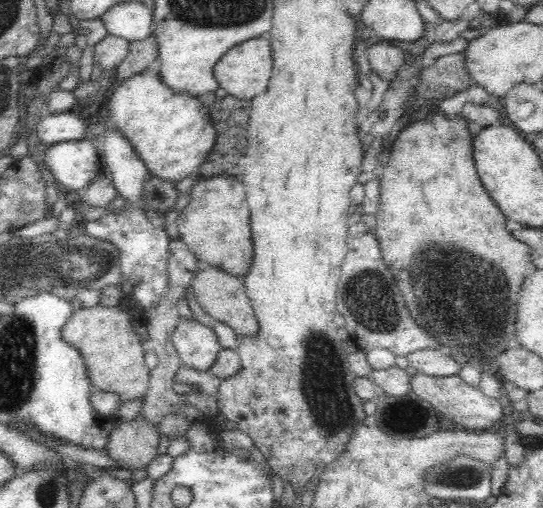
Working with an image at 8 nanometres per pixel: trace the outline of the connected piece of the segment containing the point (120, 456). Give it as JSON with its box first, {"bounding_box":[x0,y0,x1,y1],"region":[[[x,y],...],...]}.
{"bounding_box":[103,416,159,472],"region":[[[138,416],[132,421],[116,425],[108,436],[108,441],[104,444],[103,451],[118,468],[126,469],[129,472],[140,471],[140,469],[145,470],[153,460],[153,457],[156,457],[159,438],[155,424],[146,423],[144,419]]]}

